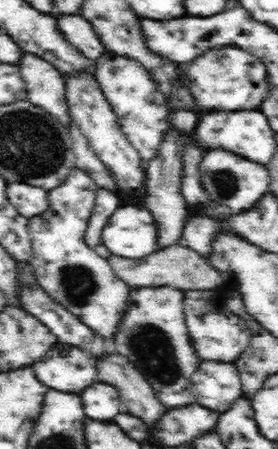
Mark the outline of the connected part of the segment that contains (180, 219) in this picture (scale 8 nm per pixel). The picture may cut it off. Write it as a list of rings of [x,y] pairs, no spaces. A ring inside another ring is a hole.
[[[169,129],[165,142],[159,149],[159,155],[149,160],[149,165],[146,168],[147,183],[145,183],[145,194],[143,206],[149,208],[157,222],[159,222],[159,247],[165,247],[177,243],[177,240],[183,239],[184,225],[187,222],[187,215],[189,209],[186,207],[184,199],[181,194],[178,193],[178,187],[180,181],[178,177],[181,171],[180,162],[180,149],[182,148],[182,137],[178,137],[178,133],[174,133],[172,129]]]

